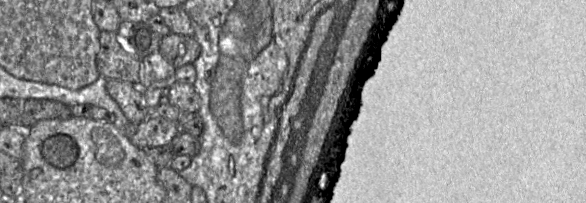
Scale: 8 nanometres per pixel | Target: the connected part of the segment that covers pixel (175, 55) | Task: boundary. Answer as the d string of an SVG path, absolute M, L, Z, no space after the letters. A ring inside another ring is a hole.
M169 33L161 38L159 51L176 69L186 64L194 64L201 53L201 46L194 36Z

